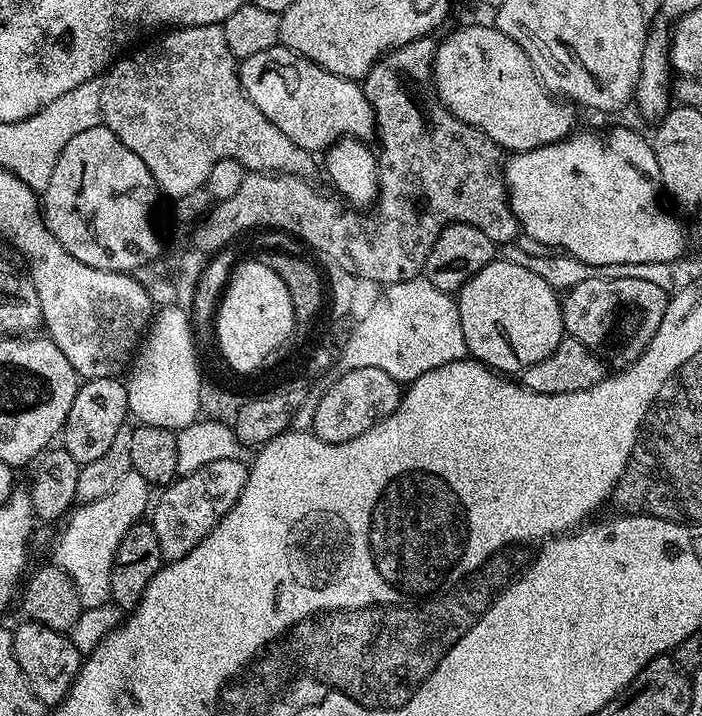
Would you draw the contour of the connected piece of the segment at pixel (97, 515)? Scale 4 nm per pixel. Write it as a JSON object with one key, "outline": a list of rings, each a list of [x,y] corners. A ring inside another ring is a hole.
{"outline":[[[131,471],[126,474],[126,478],[122,478],[118,487],[110,490],[110,494],[89,504],[80,504],[67,517],[63,525],[65,528],[61,530],[60,537],[56,540],[54,563],[57,568],[70,574],[84,608],[102,606],[110,600],[112,595],[110,574],[116,551],[124,535],[145,519],[150,508],[148,492],[150,485],[142,478],[142,474]]]}

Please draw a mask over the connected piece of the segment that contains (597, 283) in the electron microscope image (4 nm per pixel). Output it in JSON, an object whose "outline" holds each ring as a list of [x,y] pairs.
{"outline":[[[595,276],[567,289],[562,300],[564,330],[601,357],[620,364],[616,366],[631,366],[644,353],[658,326],[662,326],[662,314],[666,314],[669,299],[665,288],[654,286],[654,282],[642,282],[642,278]]]}

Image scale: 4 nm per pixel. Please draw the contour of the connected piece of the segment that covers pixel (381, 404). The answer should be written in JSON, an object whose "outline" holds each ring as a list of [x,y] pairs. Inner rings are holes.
{"outline":[[[366,366],[366,370],[341,372],[335,378],[337,380],[324,393],[319,393],[312,419],[310,431],[322,442],[350,442],[350,438],[366,434],[370,426],[394,414],[400,404],[401,381],[390,378],[390,374],[374,366]]]}

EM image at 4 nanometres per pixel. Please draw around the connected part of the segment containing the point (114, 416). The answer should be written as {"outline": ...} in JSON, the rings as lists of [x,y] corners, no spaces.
{"outline":[[[111,376],[110,378],[94,378],[84,380],[76,389],[74,406],[70,406],[70,414],[64,423],[62,446],[81,466],[94,462],[114,442],[118,430],[126,426],[124,419],[129,419],[128,386],[123,379]]]}

